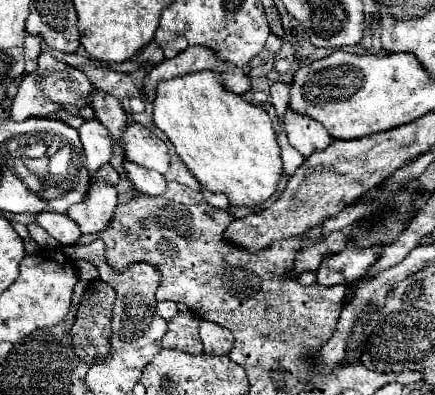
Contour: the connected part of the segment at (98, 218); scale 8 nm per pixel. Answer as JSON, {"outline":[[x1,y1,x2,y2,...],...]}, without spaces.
{"outline":[[91,176,89,188,83,202,73,204,67,210,67,216,77,222,83,234,95,234,107,228,117,206,117,190,105,182]]}

